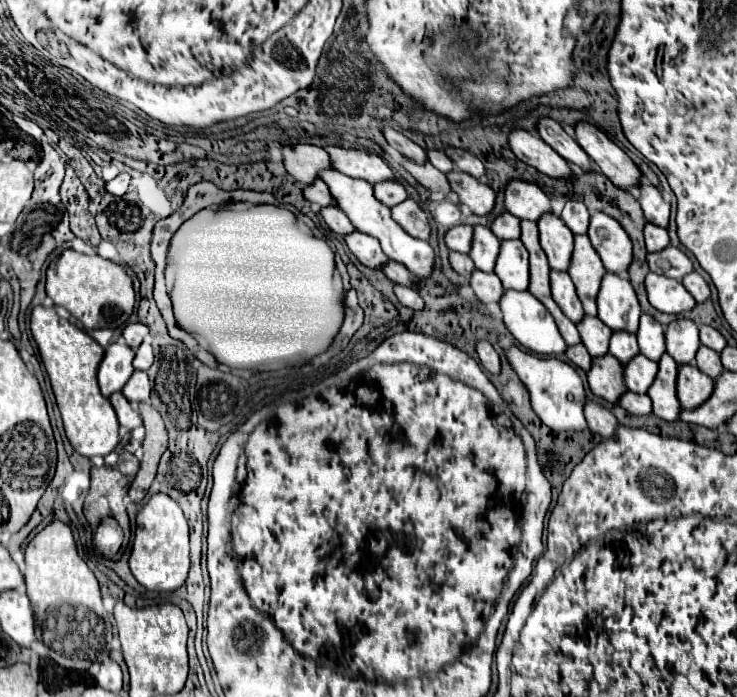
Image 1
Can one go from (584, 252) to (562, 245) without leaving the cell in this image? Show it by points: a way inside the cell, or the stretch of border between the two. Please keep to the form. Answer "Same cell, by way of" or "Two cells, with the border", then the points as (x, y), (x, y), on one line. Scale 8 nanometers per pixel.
Two cells, with the border (567, 272), (567, 266), (569, 266), (570, 264), (571, 254), (573, 253), (575, 234)

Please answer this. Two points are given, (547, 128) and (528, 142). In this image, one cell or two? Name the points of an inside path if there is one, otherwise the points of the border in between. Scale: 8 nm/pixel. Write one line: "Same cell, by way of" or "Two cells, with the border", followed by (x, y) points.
Two cells, with the border (536, 132), (548, 145), (550, 145), (552, 149), (554, 149), (554, 151), (556, 151), (556, 153), (558, 153), (558, 155), (561, 155), (572, 166)

